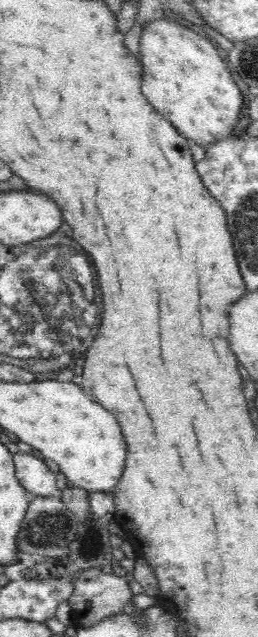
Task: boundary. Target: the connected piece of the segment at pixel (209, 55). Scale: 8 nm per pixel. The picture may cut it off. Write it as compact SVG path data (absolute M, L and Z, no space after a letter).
M164 16L144 25L139 59L144 96L184 138L206 149L210 144L233 136L232 130L240 120L242 92L208 36Z

